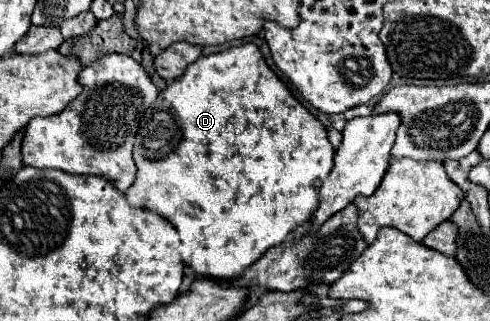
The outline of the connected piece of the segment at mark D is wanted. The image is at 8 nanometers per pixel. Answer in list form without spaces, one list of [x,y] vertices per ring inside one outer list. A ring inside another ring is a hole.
[[[246,43],[246,45],[230,47],[222,53],[200,57],[186,69],[186,73],[182,77],[174,79],[172,83],[166,85],[166,89],[160,91],[154,105],[150,105],[150,109],[146,109],[140,129],[136,133],[134,163],[138,167],[138,173],[136,173],[132,187],[126,191],[126,197],[132,205],[150,209],[150,211],[162,215],[164,219],[168,219],[176,227],[176,231],[180,235],[182,259],[198,275],[214,277],[214,279],[234,279],[234,277],[244,275],[244,271],[254,261],[258,261],[266,249],[282,243],[298,225],[302,225],[304,221],[308,221],[312,217],[312,213],[318,207],[318,187],[322,185],[322,181],[326,179],[326,175],[332,169],[332,157],[334,157],[334,149],[326,137],[326,127],[292,95],[292,91],[266,65],[260,49],[254,43]]]

